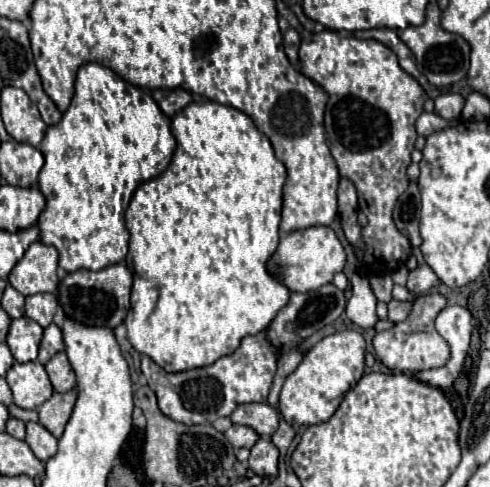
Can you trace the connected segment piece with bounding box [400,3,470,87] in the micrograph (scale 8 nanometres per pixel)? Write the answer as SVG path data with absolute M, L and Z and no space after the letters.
M428 3L426 7L426 21L418 27L406 27L400 35L400 39L410 47L410 51L416 57L418 71L436 87L448 87L452 83L458 83L468 73L470 63L470 45L456 33L444 31L440 25L440 7L436 3Z

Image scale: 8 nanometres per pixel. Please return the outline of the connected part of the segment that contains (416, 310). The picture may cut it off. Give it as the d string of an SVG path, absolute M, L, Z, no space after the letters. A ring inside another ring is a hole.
M440 293L418 295L414 299L410 315L404 321L396 323L394 327L390 327L386 331L378 331L374 335L372 347L374 347L376 355L380 357L380 361L388 369L404 371L404 373L416 373L416 371L424 371L424 369L432 369L432 367L442 367L450 357L450 347L434 329L434 319L446 307L446 303L448 303L446 297Z

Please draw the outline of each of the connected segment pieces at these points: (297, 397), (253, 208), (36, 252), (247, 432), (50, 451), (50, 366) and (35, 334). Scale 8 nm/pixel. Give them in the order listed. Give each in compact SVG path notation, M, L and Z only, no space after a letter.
M338 331L318 341L296 367L280 391L280 413L290 425L326 423L338 409L346 391L350 391L364 375L366 341L358 331Z
M194 101L194 103L186 105L182 111L178 111L172 117L172 135L176 137L178 147L174 151L174 157L172 157L168 169L162 175L142 183L142 187L138 187L138 191L134 191L132 201L126 209L126 229L130 233L130 241L128 241L130 243L130 251L128 251L130 263L128 265L134 275L134 285L132 285L130 309L124 319L132 347L144 355L148 355L156 365L160 365L168 373L212 365L216 359L234 353L236 347L240 345L242 337L264 331L272 323L276 313L290 299L290 291L266 271L266 261L276 251L278 241L280 241L278 225L280 225L280 211L282 211L282 187L286 181L286 167L282 161L276 159L268 137L256 129L256 125L252 123L252 119L246 113L242 113L234 107L216 103L216 101Z
M34 241L24 257L14 265L8 283L22 295L52 293L58 285L58 251L40 241Z
M232 425L230 429L224 431L224 435L234 449L240 449L240 447L250 449L258 441L258 435L250 427L244 427L244 425Z
M26 423L26 443L40 461L48 461L58 449L56 437L40 423Z
M58 351L58 355L50 357L50 361L44 365L44 369L46 369L46 373L48 373L50 381L52 381L54 391L66 393L72 387L76 387L76 377L74 377L74 371L72 371L64 351Z
M28 317L12 319L10 331L6 337L6 345L10 347L16 363L28 363L28 361L36 359L42 331L44 329Z

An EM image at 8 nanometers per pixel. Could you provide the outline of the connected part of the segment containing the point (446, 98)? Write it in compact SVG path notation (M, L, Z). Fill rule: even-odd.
M444 93L434 99L434 113L442 119L458 119L464 107L464 97L460 93Z

